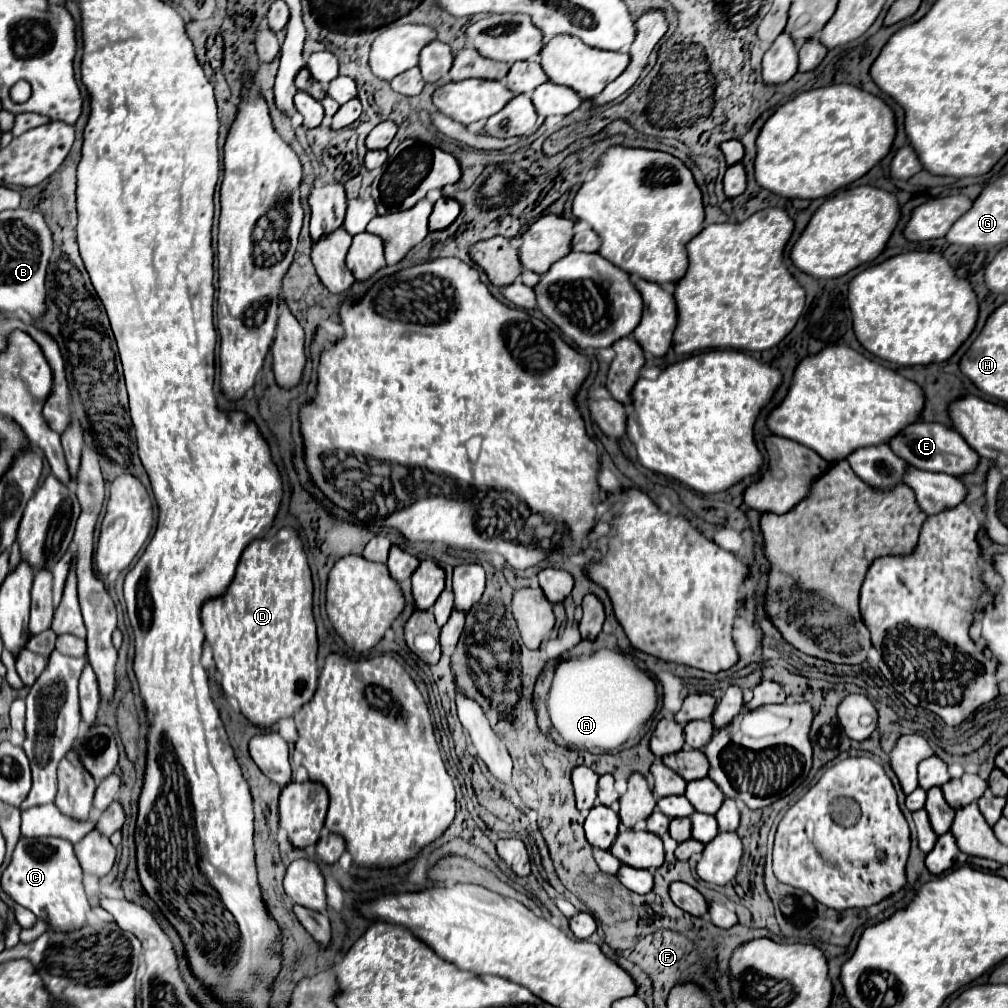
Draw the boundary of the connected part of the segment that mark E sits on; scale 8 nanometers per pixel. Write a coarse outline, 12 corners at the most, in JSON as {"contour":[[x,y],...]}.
{"contour":[[918,421],[890,441],[912,467],[962,477],[980,455],[956,429]]}

